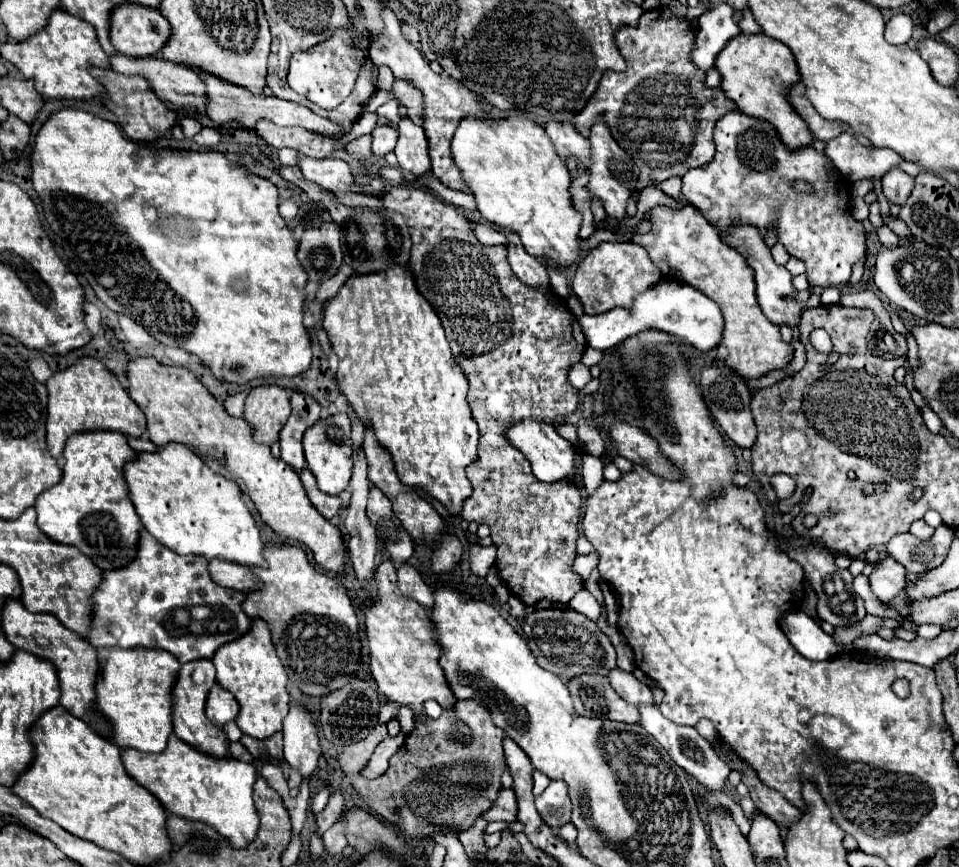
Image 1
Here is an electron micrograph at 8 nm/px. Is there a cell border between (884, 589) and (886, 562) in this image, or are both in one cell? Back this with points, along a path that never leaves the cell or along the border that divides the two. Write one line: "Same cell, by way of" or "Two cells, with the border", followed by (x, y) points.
Same cell, by way of (880, 575)

